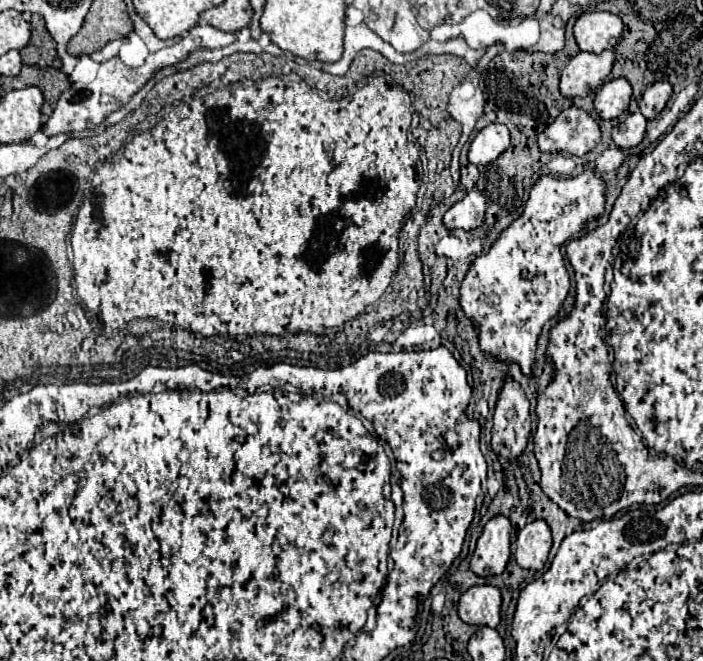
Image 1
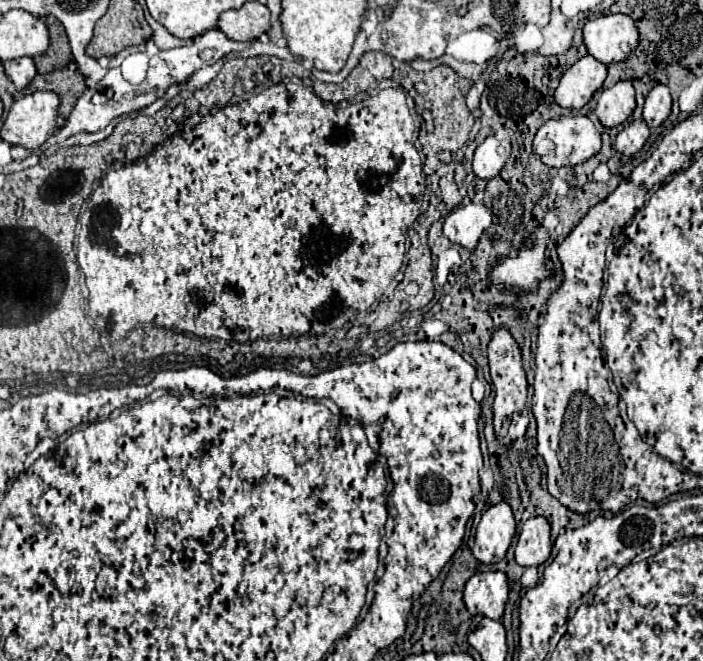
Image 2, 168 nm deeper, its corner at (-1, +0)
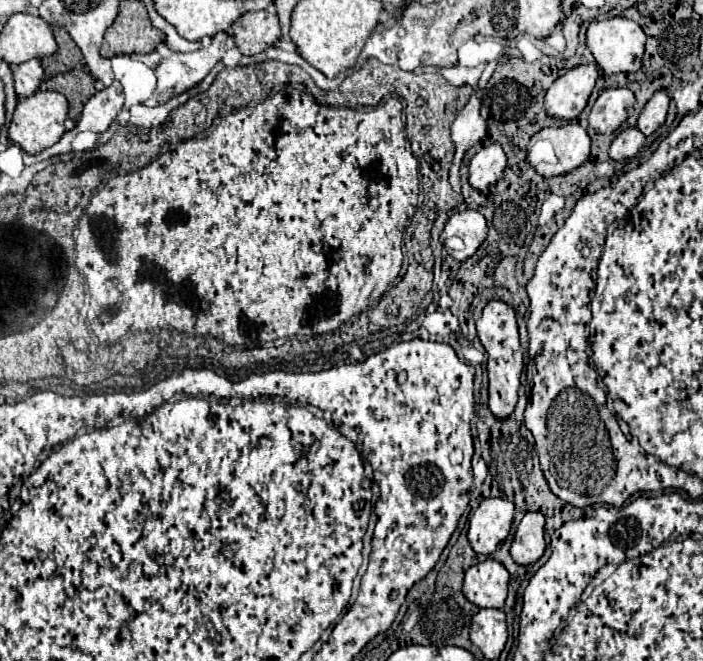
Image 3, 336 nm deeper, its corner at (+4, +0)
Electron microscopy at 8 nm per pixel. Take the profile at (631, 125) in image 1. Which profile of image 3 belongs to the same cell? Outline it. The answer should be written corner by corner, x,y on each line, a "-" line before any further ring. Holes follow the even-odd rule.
627,128
623,130
611,144
609,148
609,158
611,160
627,160
627,158
633,158
641,146
645,144
645,136
639,128

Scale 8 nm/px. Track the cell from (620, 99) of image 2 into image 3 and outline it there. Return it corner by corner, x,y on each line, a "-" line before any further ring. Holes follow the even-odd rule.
609,88
595,100
589,126
599,134
611,134
633,114
633,106
635,96
629,88

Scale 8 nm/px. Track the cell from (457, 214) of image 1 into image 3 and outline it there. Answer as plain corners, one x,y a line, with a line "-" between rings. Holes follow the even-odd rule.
477,210
453,214
441,234
441,242
447,254
459,262
473,256
485,238
487,238
485,218

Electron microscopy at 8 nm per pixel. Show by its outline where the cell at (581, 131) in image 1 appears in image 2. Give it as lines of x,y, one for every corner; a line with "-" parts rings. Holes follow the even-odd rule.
560,116
560,118
550,118
548,122
542,124
542,128
536,132
534,138
534,154
540,156
540,160
548,166
562,168
562,166
576,166
592,158
594,154
600,152
600,132
592,124
588,116

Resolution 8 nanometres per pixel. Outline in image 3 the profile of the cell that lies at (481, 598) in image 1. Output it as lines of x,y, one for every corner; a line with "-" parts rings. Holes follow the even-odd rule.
497,560
473,564
465,572
465,596
479,608
501,608
507,598
509,572

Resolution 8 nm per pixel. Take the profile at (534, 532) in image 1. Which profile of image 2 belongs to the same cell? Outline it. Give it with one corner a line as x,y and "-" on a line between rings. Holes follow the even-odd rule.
530,518
524,522
516,542
516,562
520,566
540,566
550,558
552,540
546,518

